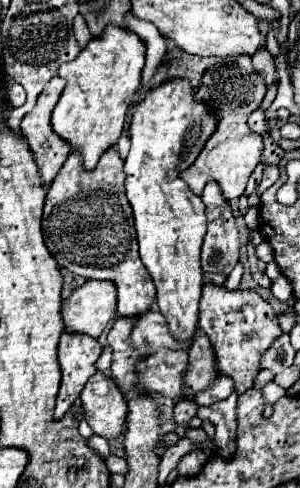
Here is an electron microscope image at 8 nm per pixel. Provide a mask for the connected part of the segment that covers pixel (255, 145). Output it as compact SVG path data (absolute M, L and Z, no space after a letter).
M248 55L226 57L220 67L206 69L200 87L196 87L194 91L194 99L206 103L218 119L214 133L208 137L196 161L186 171L180 173L190 191L196 195L202 195L202 189L208 179L216 179L222 193L228 199L240 197L246 189L252 171L260 163L264 141L262 135L250 131L246 121L250 113L262 105L262 99L266 95L266 83L264 77L258 71L254 71L252 65L246 65L246 61L250 61Z

